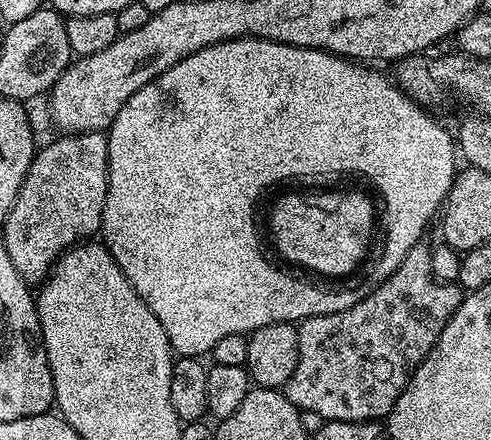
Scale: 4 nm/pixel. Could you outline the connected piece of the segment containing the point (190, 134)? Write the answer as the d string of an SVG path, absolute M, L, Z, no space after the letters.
M233 39L217 43L211 47L192 53L184 61L172 65L164 73L157 75L148 85L144 85L116 113L110 123L106 140L108 141L108 169L106 180L106 204L102 214L101 242L110 251L111 257L120 265L120 269L133 285L134 292L141 297L148 309L156 313L156 321L164 325L168 333L170 350L178 357L206 357L211 354L216 341L233 335L249 336L250 332L264 325L273 323L293 323L295 325L308 317L320 317L328 313L340 313L352 309L366 296L367 288L363 287L317 287L314 283L305 283L302 279L293 279L286 271L273 267L262 252L262 243L258 240L258 227L254 224L254 206L265 187L273 183L282 183L285 179L298 179L301 175L342 175L345 171L355 171L358 175L367 175L378 186L382 199L386 202L386 240L382 243L382 256L378 259L379 280L384 280L408 257L413 247L423 242L422 234L430 222L435 222L441 212L448 193L454 184L456 166L456 139L446 132L442 123L437 123L429 115L427 108L414 102L393 78L381 75L378 71L369 71L369 66L352 59L343 59L331 51L321 51L315 47L301 47L277 43L271 39Z

